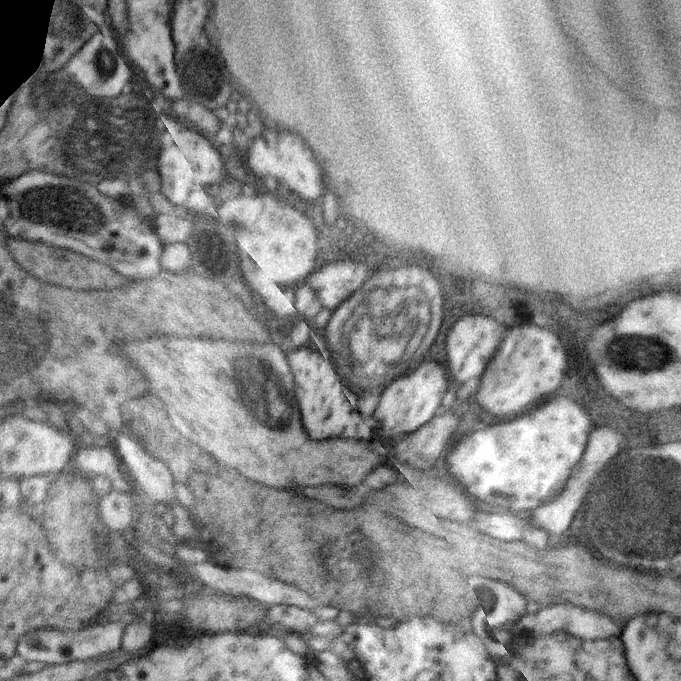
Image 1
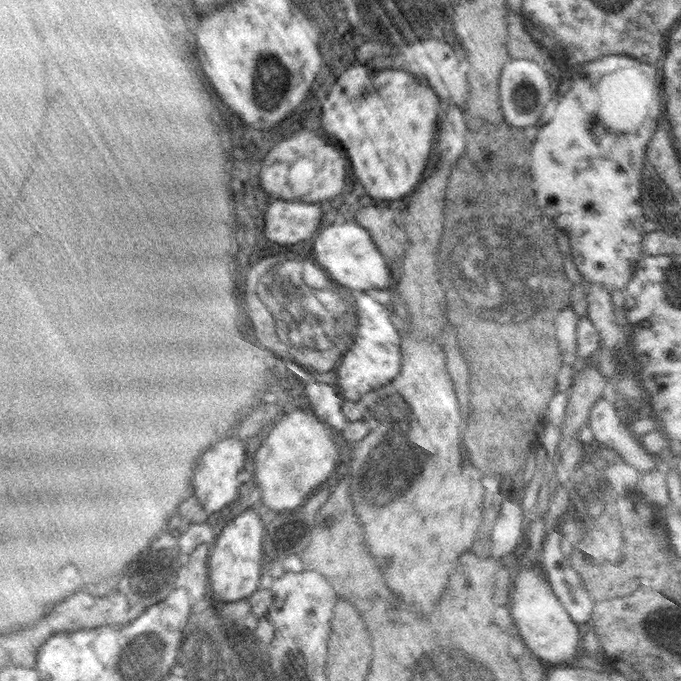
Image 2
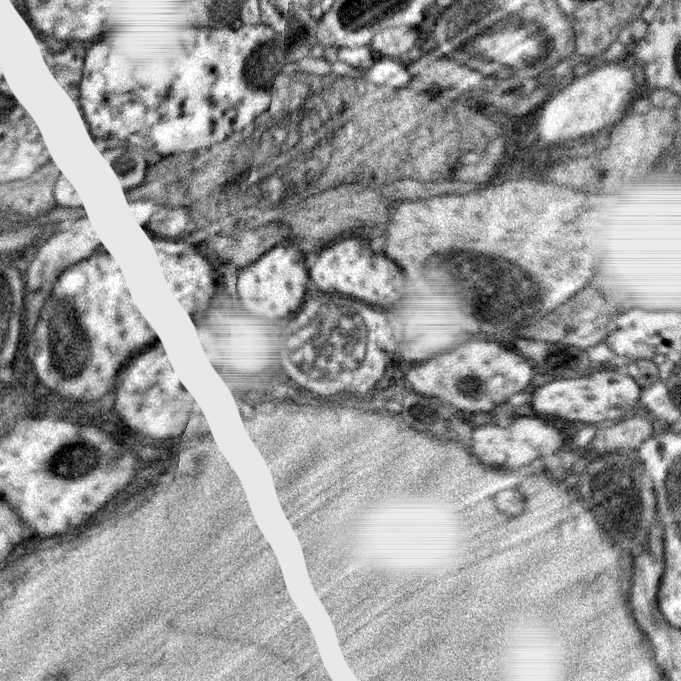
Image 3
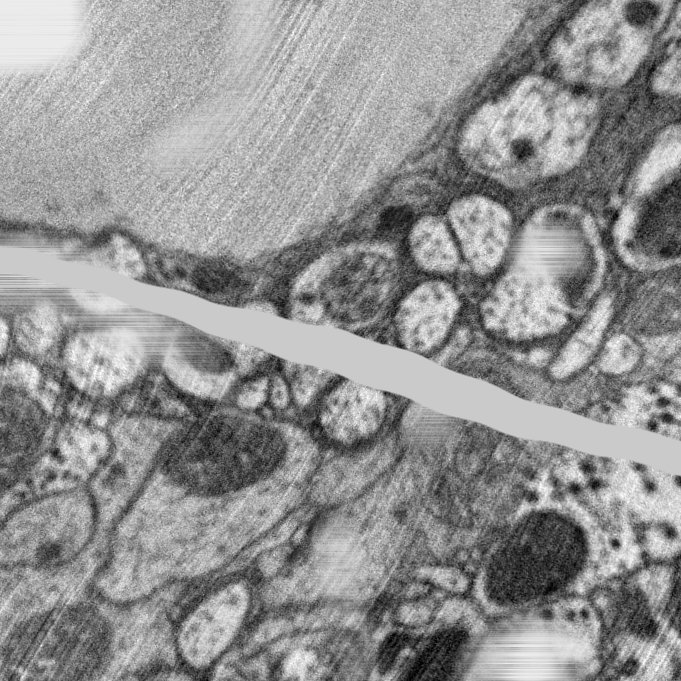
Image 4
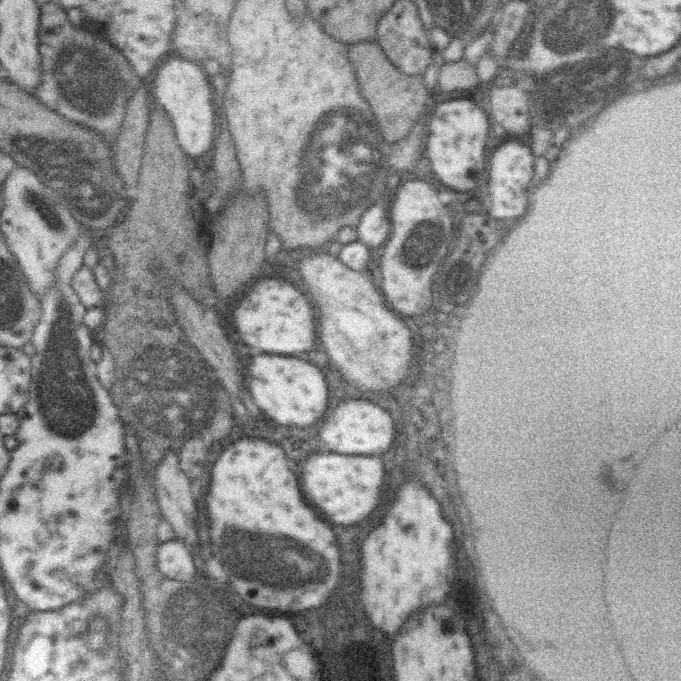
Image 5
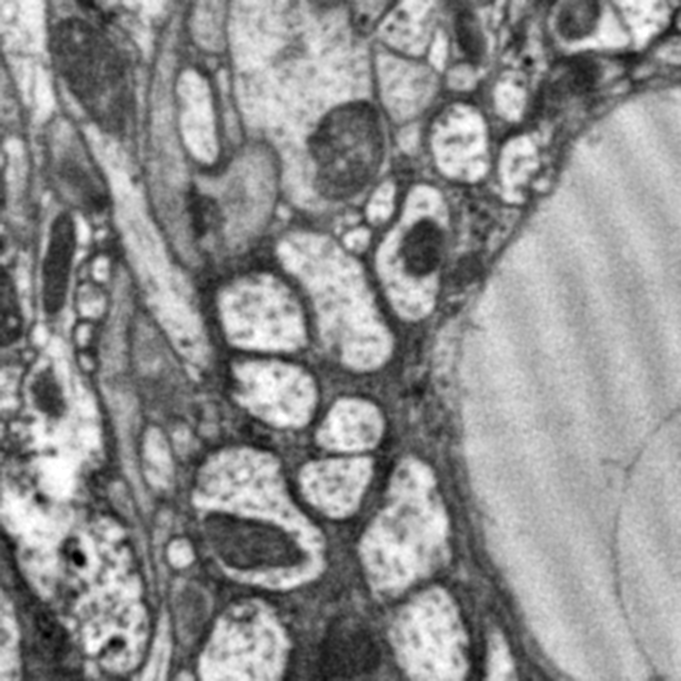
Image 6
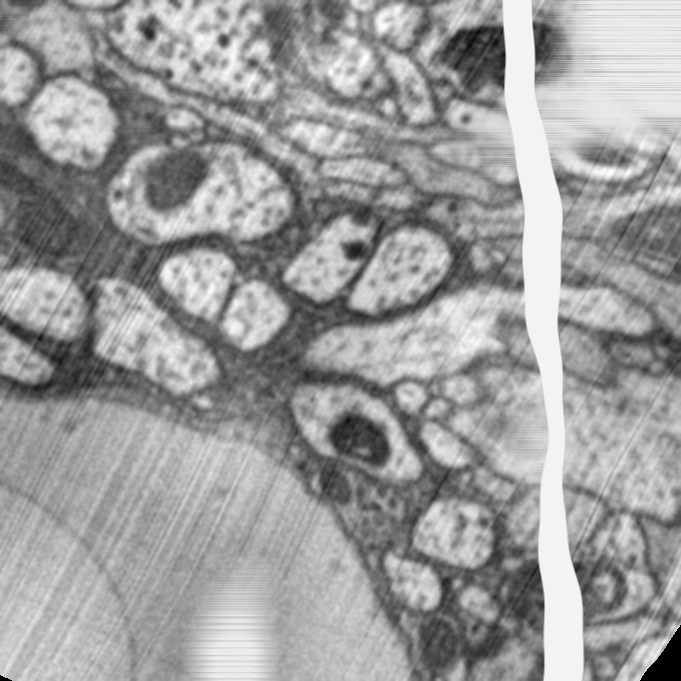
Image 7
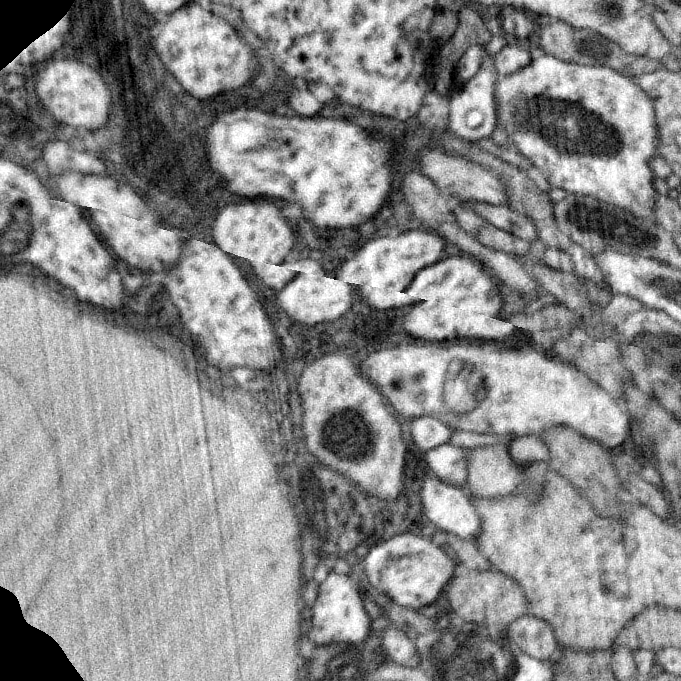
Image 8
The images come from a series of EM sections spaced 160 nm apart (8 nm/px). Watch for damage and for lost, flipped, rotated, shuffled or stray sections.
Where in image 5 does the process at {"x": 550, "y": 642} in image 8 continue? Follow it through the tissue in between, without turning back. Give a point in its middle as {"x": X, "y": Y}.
{"x": 401, "y": 36}

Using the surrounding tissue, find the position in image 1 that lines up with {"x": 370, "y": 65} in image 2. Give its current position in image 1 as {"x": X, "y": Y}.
{"x": 578, "y": 455}

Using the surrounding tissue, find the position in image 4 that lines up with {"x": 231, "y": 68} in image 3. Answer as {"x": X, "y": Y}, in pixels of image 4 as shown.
{"x": 591, "y": 532}

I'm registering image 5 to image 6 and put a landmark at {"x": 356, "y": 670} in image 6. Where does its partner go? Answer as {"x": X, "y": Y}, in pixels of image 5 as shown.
{"x": 360, "y": 674}

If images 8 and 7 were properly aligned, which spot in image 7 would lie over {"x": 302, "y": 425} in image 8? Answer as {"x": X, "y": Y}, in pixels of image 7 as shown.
{"x": 303, "y": 437}

